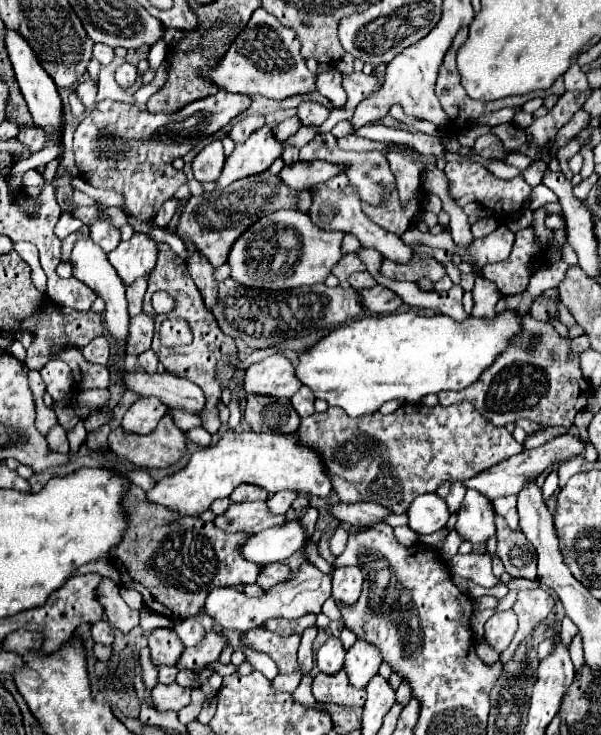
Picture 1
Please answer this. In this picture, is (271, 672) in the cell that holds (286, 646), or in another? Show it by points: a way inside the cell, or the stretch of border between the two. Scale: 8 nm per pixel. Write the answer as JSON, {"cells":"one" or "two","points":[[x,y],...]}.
{"cells":"two","points":[[244,647],[249,646],[255,648],[255,651],[269,655],[277,664],[280,674]]}

